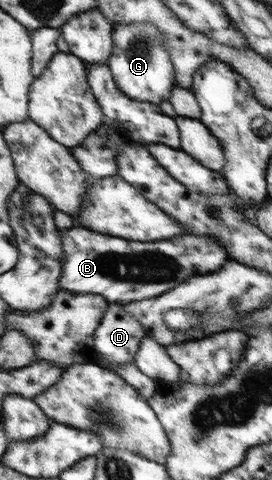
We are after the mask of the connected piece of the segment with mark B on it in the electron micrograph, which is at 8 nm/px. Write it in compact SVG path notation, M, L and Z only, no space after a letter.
M75 226L60 235L64 249L60 288L76 293L93 292L107 302L152 299L171 291L189 276L218 271L229 260L227 248L212 236L183 234L171 239L141 242Z

